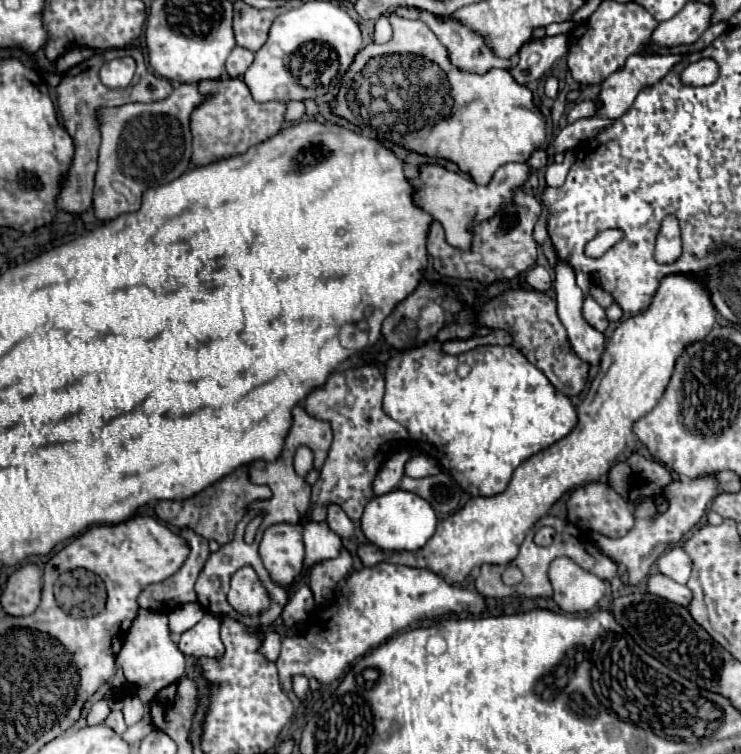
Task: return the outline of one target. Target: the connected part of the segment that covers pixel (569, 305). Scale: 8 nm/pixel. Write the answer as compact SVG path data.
M559 263L555 269L555 295L557 295L557 311L559 319L569 333L569 343L573 351L585 363L597 367L601 363L601 355L605 351L605 337L597 329L593 329L581 315L581 305L585 293L575 283L575 273L567 263Z

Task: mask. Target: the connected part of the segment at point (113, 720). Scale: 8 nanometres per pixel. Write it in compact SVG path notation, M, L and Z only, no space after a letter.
M111 711L109 713L109 717L105 719L105 725L107 727L111 727L115 733L125 733L125 729L127 729L127 725L125 725L125 721L123 721L123 713L121 711Z

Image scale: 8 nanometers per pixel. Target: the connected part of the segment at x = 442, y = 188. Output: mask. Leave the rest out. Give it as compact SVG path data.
M507 163L497 169L489 185L475 185L467 175L447 171L439 165L423 165L419 179L421 187L415 193L415 201L443 225L449 245L469 251L475 223L493 219L507 203L513 203L517 191L523 189L529 179L529 167L525 163Z

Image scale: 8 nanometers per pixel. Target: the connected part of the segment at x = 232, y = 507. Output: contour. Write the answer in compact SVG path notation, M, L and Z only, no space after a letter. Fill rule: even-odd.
M239 467L235 469L231 475L223 477L221 481L213 483L209 489L201 491L199 495L191 497L191 499L183 499L183 501L159 501L155 505L155 513L157 517L177 529L193 529L197 535L205 537L205 539L215 539L217 543L225 545L233 539L235 533L235 525L239 523L239 519L245 513L245 507L255 501L255 499L269 499L271 497L271 489L265 485L253 485L247 479L247 467Z

